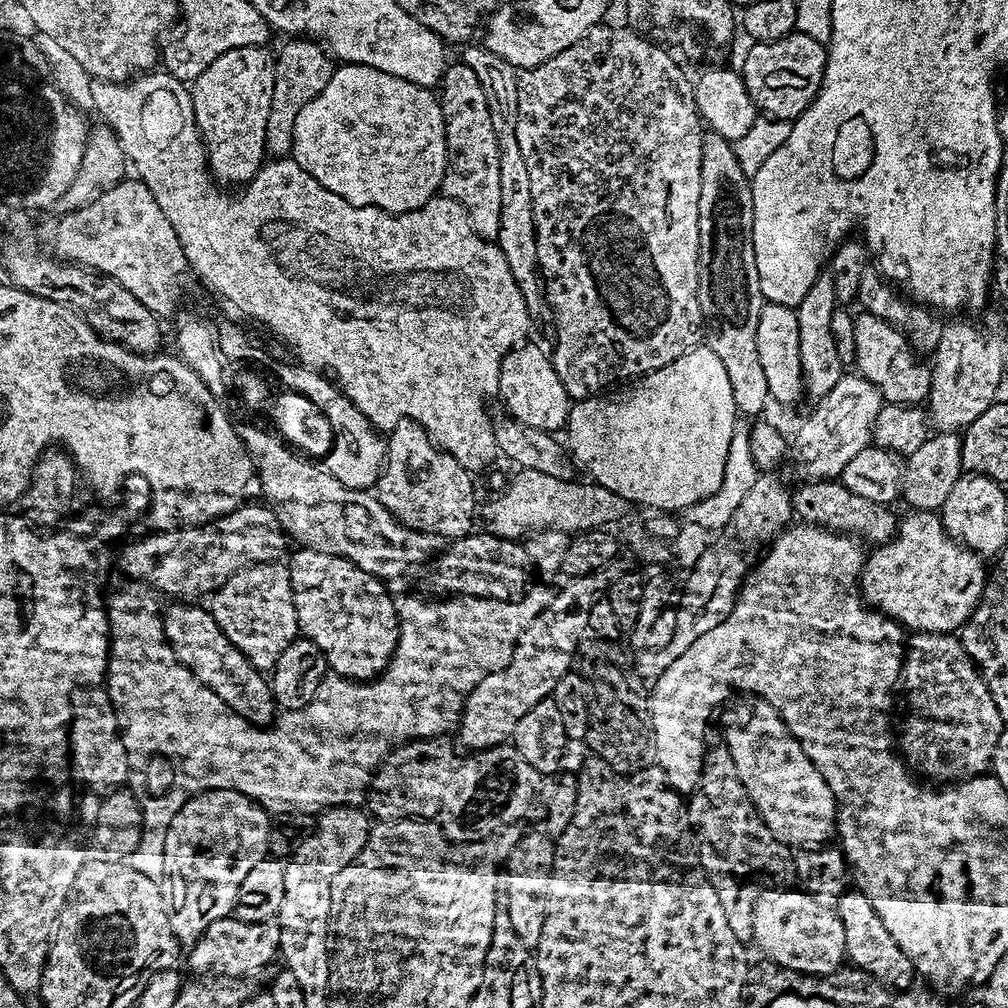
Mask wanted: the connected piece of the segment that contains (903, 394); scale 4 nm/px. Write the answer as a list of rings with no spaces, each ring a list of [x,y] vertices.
[[[867,314],[857,315],[854,319],[854,358],[855,371],[873,384],[887,403],[920,406],[927,401],[932,381],[931,367],[925,361],[923,364],[915,360],[920,358],[914,355],[913,349],[900,335],[897,325]]]

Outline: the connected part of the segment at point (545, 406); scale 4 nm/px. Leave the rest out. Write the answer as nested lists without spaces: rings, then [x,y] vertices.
[[[521,342],[509,350],[502,358],[498,386],[499,399],[508,407],[507,415],[511,419],[522,422],[526,426],[534,426],[534,430],[542,430],[553,434],[559,433],[568,423],[570,397],[568,391],[558,378],[547,351],[544,352],[536,344]]]

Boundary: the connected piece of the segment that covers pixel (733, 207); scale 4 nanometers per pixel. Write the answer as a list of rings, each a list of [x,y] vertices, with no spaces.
[[[711,130],[704,133],[700,231],[700,305],[706,317],[706,346],[718,354],[730,378],[737,413],[756,416],[770,404],[766,374],[758,358],[758,318],[765,306],[752,241],[752,185],[738,166],[732,144]]]

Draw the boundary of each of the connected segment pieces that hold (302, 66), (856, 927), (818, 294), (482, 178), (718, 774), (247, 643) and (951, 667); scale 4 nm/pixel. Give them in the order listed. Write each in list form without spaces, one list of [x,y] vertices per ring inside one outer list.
[[[288,38],[275,53],[276,69],[274,70],[274,94],[270,94],[270,118],[266,118],[267,155],[272,158],[284,158],[292,151],[294,142],[294,122],[302,114],[302,106],[310,102],[330,82],[334,71],[334,60],[317,41],[311,38]]]
[[[849,890],[835,906],[836,917],[842,922],[842,930],[846,934],[845,957],[855,967],[870,974],[879,984],[889,990],[906,992],[917,983],[916,967],[902,954],[902,946],[894,942],[890,930],[886,930],[882,918],[878,918],[878,910],[870,906],[870,898],[866,898],[858,890]]]
[[[821,274],[814,286],[806,292],[800,305],[794,309],[798,318],[798,354],[802,362],[804,375],[804,392],[813,396],[813,401],[819,402],[824,396],[838,386],[838,382],[846,374],[846,366],[842,358],[838,358],[838,349],[834,343],[834,330],[831,322],[838,310],[838,301],[834,294],[834,279],[831,275]]]
[[[467,62],[449,63],[438,88],[440,109],[444,115],[444,133],[448,161],[440,183],[443,195],[457,200],[468,212],[475,230],[484,240],[495,241],[500,235],[500,147],[492,121],[494,109],[478,74]]]
[[[727,743],[711,745],[705,751],[700,783],[686,804],[686,819],[694,829],[696,855],[710,878],[710,886],[714,886],[714,894],[718,894],[718,902],[722,902],[730,931],[745,946],[751,945],[756,900],[765,890],[791,889],[796,861],[793,849],[773,837],[770,826],[749,800]]]
[[[269,562],[242,566],[220,589],[210,596],[210,611],[218,626],[246,656],[250,663],[261,670],[271,670],[278,657],[290,642],[298,639],[300,627],[294,610],[292,576],[288,564]]]
[[[912,632],[906,640],[900,678],[908,713],[904,716],[900,732],[898,728],[898,752],[909,769],[925,781],[937,780],[940,786],[985,775],[992,767],[994,746],[998,746],[998,738],[1006,731],[1006,721],[1000,717],[998,706],[988,689],[988,681],[965,650],[963,639],[959,635],[942,632]]]

